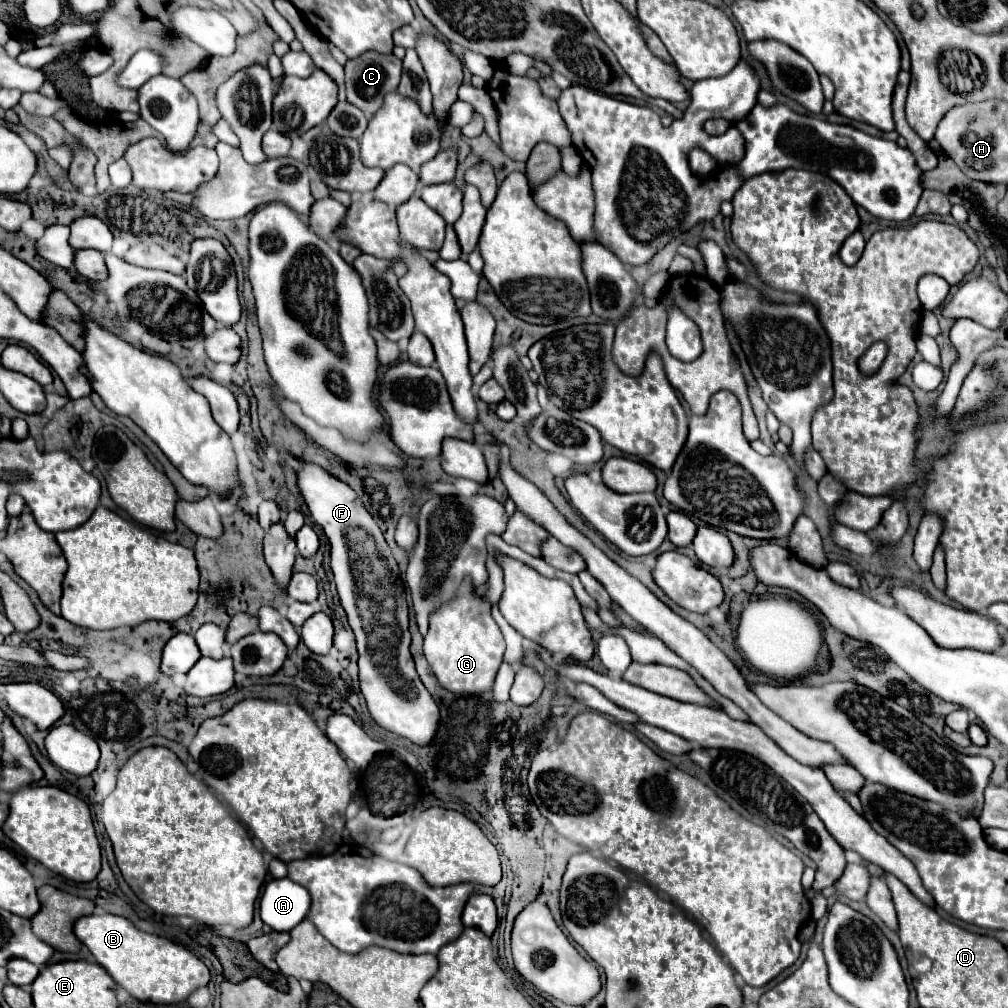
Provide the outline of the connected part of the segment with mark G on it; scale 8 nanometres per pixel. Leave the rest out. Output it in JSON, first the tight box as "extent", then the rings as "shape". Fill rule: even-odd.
{"extent":[424,582,504,694],"shape":[[[464,582],[460,594],[456,594],[452,602],[444,602],[440,610],[432,612],[430,630],[424,636],[424,656],[440,686],[446,690],[454,694],[480,694],[490,690],[504,650],[504,638],[490,616],[490,604],[484,596],[476,594],[472,582]]]}

